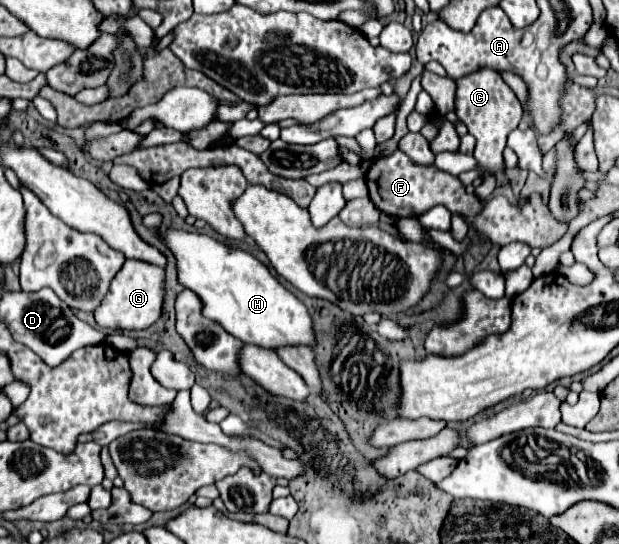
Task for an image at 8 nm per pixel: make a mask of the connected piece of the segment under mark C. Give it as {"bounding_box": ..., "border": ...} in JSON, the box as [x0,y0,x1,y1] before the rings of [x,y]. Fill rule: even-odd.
{"bounding_box":[455,70,521,186],"border":[[[477,70],[473,74],[467,74],[457,80],[457,102],[455,102],[455,114],[459,120],[469,128],[469,134],[475,136],[475,160],[477,168],[459,174],[459,180],[463,186],[469,186],[475,178],[483,178],[485,174],[497,174],[505,168],[503,150],[507,146],[507,136],[517,128],[521,122],[521,104],[515,92],[505,84],[501,74],[495,70]]]}

